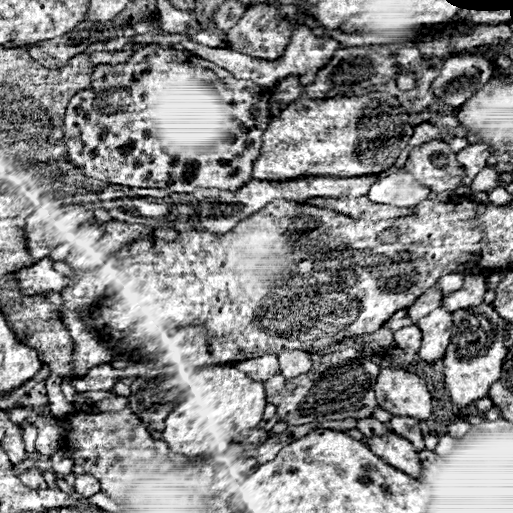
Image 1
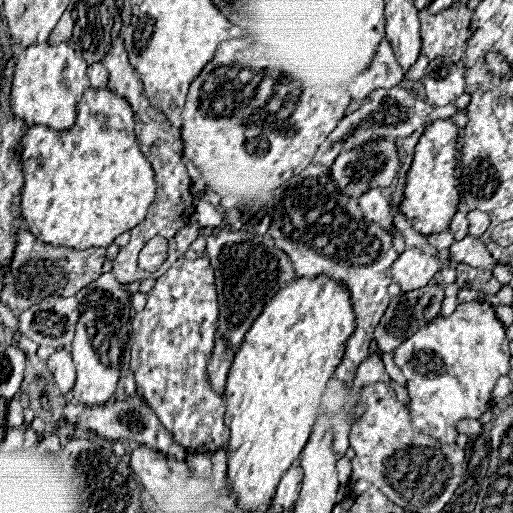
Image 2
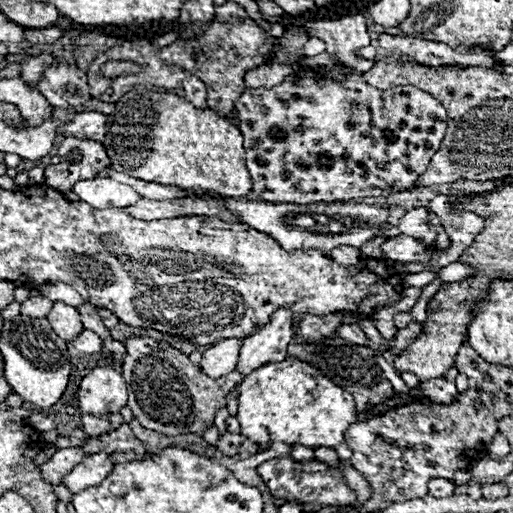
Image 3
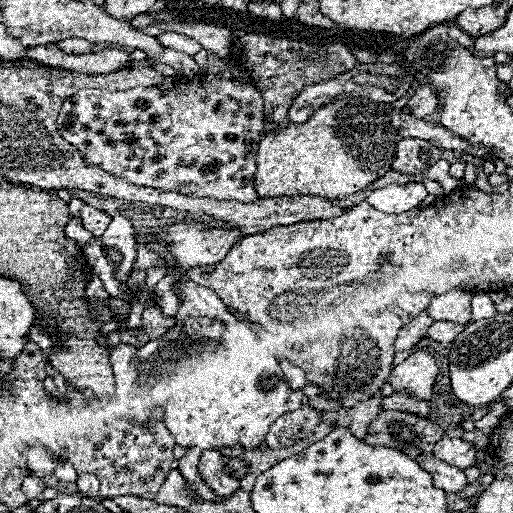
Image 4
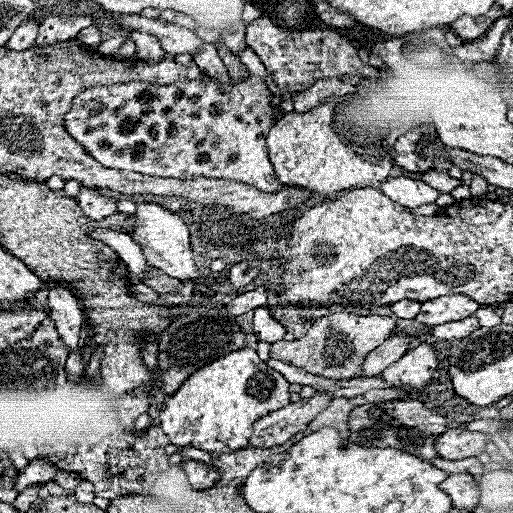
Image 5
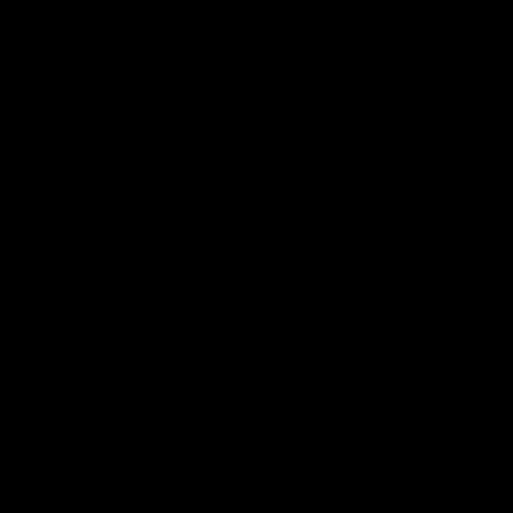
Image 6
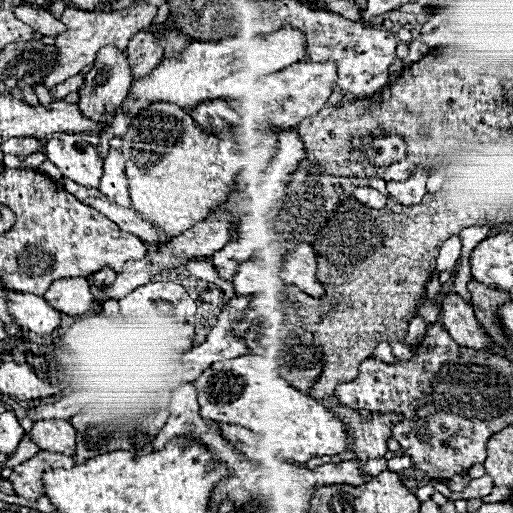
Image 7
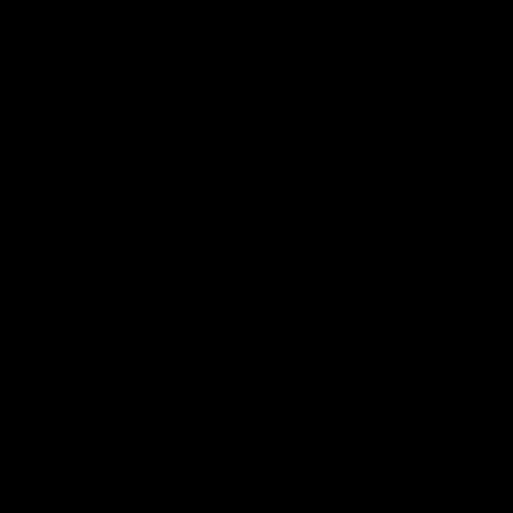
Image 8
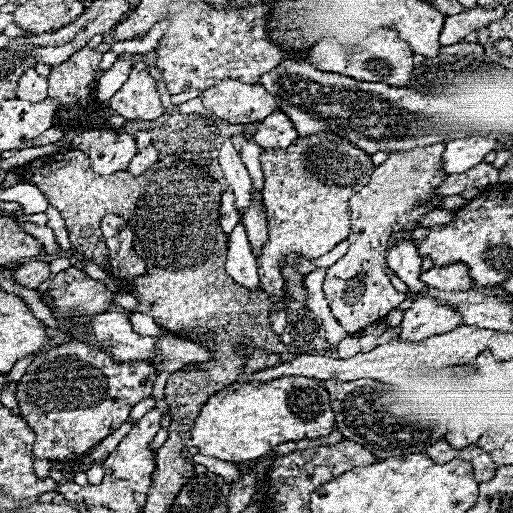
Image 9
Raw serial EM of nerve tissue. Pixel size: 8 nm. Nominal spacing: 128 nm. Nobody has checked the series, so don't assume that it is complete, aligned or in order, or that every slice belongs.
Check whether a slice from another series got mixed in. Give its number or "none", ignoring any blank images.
2

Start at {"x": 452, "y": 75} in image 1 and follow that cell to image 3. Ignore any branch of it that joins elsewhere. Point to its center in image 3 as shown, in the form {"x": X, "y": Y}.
{"x": 64, "y": 87}

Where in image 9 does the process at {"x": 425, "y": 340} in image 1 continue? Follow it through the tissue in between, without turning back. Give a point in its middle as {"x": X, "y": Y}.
{"x": 456, "y": 278}

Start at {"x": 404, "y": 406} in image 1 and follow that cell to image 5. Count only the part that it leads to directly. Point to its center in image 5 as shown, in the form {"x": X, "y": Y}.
{"x": 413, "y": 372}

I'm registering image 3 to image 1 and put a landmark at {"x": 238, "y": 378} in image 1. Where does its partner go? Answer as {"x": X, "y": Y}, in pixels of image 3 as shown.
{"x": 273, "y": 378}

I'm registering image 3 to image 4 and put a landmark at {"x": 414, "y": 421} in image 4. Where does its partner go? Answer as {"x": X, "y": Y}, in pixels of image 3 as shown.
{"x": 103, "y": 431}

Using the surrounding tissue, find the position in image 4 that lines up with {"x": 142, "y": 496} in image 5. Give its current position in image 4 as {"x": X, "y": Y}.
{"x": 148, "y": 494}

